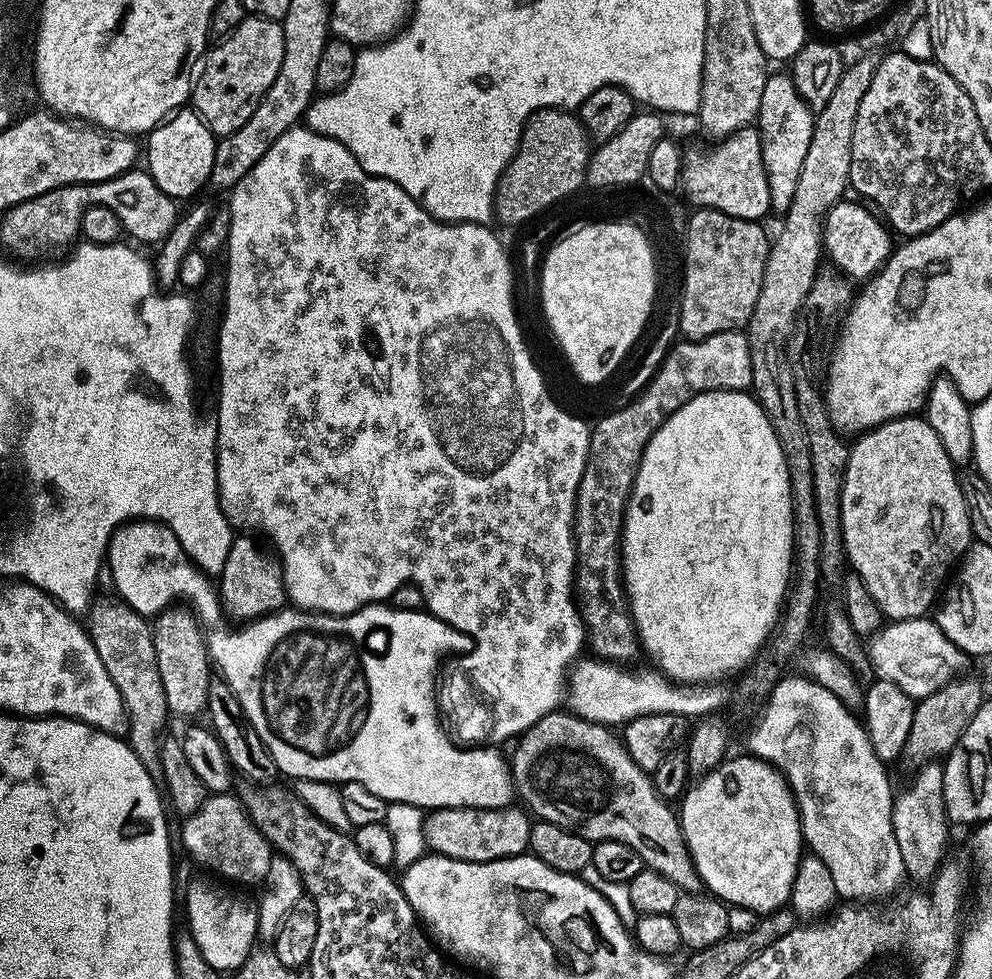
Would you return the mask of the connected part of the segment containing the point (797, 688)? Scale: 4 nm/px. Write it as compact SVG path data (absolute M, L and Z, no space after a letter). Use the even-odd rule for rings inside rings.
M803 675L792 676L781 679L780 683L772 690L767 697L768 705L764 708L764 717L752 728L752 737L748 744L751 755L758 760L764 760L767 764L784 773L788 779L788 785L792 787L792 792L796 796L796 806L800 809L800 824L804 827L804 843L810 849L811 855L822 858L830 870L830 875L834 877L834 886L836 895L844 902L872 902L868 900L884 900L887 896L892 896L900 888L900 883L906 880L904 863L902 862L902 850L898 850L898 838L894 834L894 822L892 821L892 811L896 805L896 796L892 792L892 780L888 777L889 770L886 764L879 760L875 753L874 746L871 745L871 739L865 725L855 720L853 709L847 708L830 690L826 690L822 685L817 684L811 678L805 678Z

